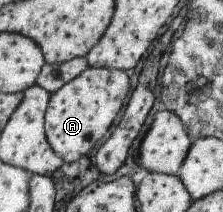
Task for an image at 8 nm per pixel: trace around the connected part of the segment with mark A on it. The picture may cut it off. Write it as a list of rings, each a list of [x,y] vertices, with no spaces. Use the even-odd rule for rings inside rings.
[[[88,66],[81,75],[50,95],[44,131],[50,147],[64,162],[77,161],[93,150],[121,111],[129,89],[130,72]]]

